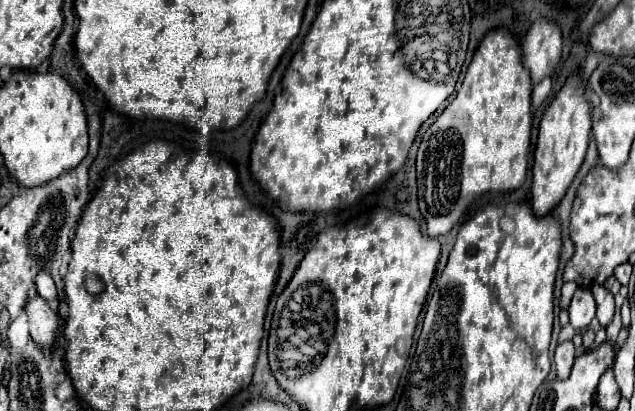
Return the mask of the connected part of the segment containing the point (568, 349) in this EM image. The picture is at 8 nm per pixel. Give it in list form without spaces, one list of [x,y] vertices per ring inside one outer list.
[[[564,341],[556,347],[556,353],[554,353],[554,363],[556,363],[556,369],[558,369],[558,379],[566,379],[570,375],[570,369],[572,369],[572,363],[574,363],[574,345],[572,341]]]

